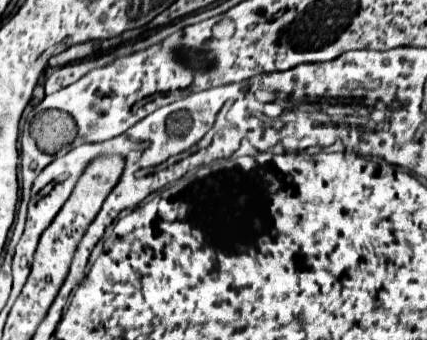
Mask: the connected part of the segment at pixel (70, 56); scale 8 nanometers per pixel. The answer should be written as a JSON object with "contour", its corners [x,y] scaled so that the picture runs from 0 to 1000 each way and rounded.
{"contour":[[[218,126],[171,132],[171,138],[162,138],[157,150],[119,168],[119,174],[115,174],[115,191],[119,191],[119,197],[148,197],[148,191],[157,191],[157,185],[204,174],[204,168],[213,168],[213,162],[218,162]]]}

